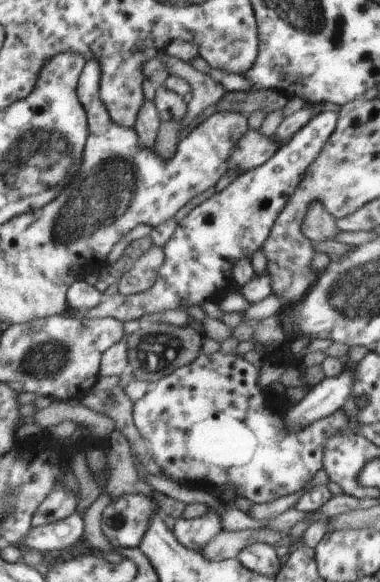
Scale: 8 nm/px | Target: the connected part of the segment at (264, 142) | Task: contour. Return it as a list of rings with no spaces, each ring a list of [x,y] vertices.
[[[247,129],[231,153],[226,169],[237,169],[239,174],[257,168],[277,151],[279,143],[273,136],[265,136],[258,129]]]

